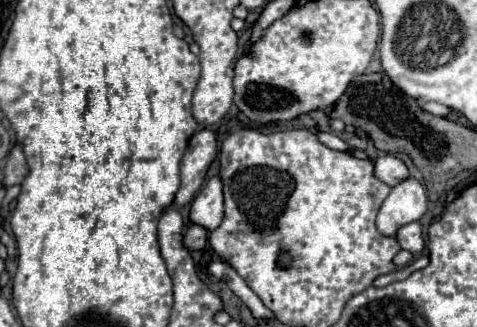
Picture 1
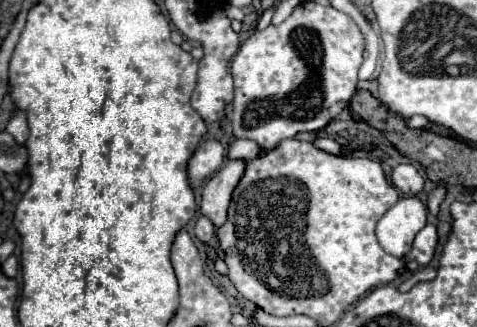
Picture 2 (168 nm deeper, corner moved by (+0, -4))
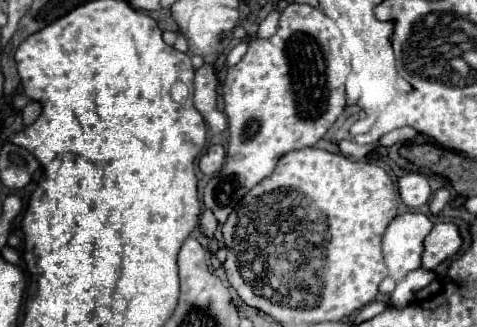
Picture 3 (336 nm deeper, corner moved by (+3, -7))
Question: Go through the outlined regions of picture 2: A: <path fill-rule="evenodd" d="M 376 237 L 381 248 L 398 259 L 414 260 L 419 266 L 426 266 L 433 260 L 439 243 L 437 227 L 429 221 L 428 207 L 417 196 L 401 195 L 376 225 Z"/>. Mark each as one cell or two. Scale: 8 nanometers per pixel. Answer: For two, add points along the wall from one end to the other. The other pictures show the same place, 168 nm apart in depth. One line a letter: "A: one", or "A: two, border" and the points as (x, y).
A: two, border (429, 221), (414, 236), (410, 249), (405, 255), (406, 258)

